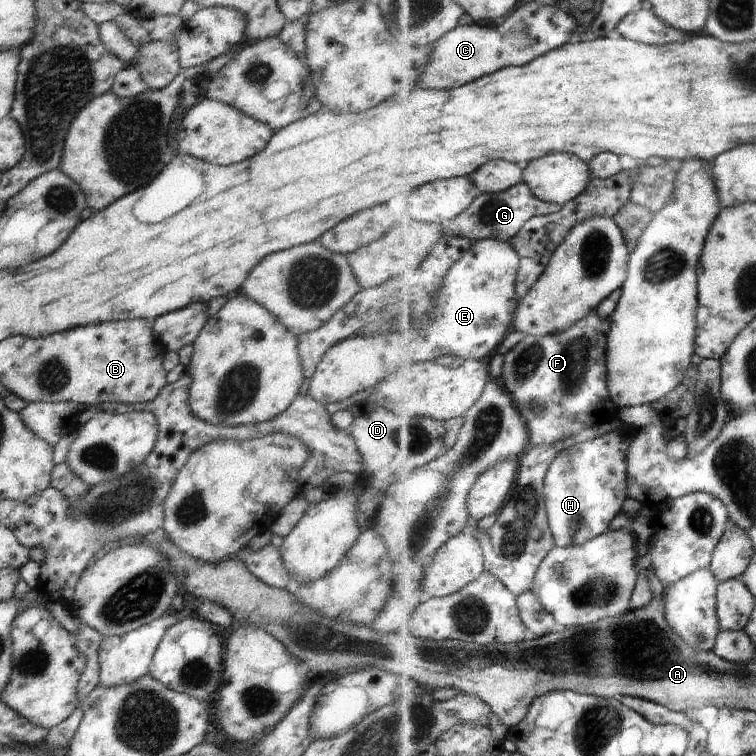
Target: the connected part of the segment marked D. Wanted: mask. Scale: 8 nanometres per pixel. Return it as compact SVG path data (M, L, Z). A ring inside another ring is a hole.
M368 400L348 406L346 410L354 417L348 433L354 438L356 447L362 455L361 472L374 476L374 478L368 478L368 484L378 488L382 493L396 478L404 474L412 476L416 470L429 465L446 452L447 421L432 417L408 418L402 414L394 415L387 408ZM408 444L416 444L416 446L408 446Z

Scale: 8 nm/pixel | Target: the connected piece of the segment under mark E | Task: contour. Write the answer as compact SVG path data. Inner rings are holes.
M482 239L476 242L447 275L445 286L439 295L439 306L434 308L435 320L426 328L426 340L412 340L412 336L410 340L406 340L403 335L397 333L380 335L370 332L368 336L350 336L334 344L322 356L308 386L309 396L325 407L330 403L342 402L353 394L364 392L366 388L375 387L390 373L404 366L412 368L416 363L435 361L449 355L466 360L492 358L505 343L510 331L515 329L515 315L520 304L517 283L521 272L521 261L520 252L510 241Z

